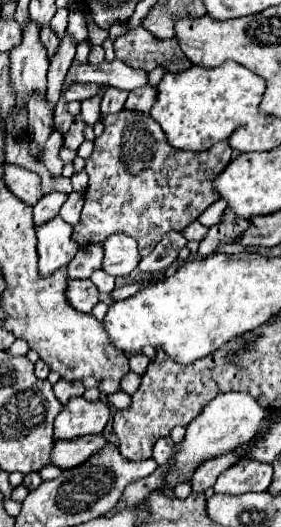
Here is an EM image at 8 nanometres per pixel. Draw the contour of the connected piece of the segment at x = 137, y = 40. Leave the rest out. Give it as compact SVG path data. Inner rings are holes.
M144 27L128 29L114 41L116 57L134 69L142 69L150 73L156 67L164 67L170 73L180 73L192 63L182 53L178 39L158 41Z

